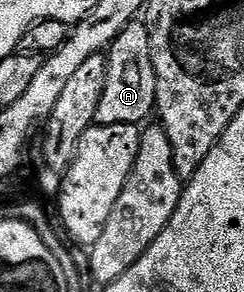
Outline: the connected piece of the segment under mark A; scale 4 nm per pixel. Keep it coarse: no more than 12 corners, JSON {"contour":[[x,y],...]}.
{"contour":[[150,27],[109,49],[95,123],[142,125],[156,111]]}

